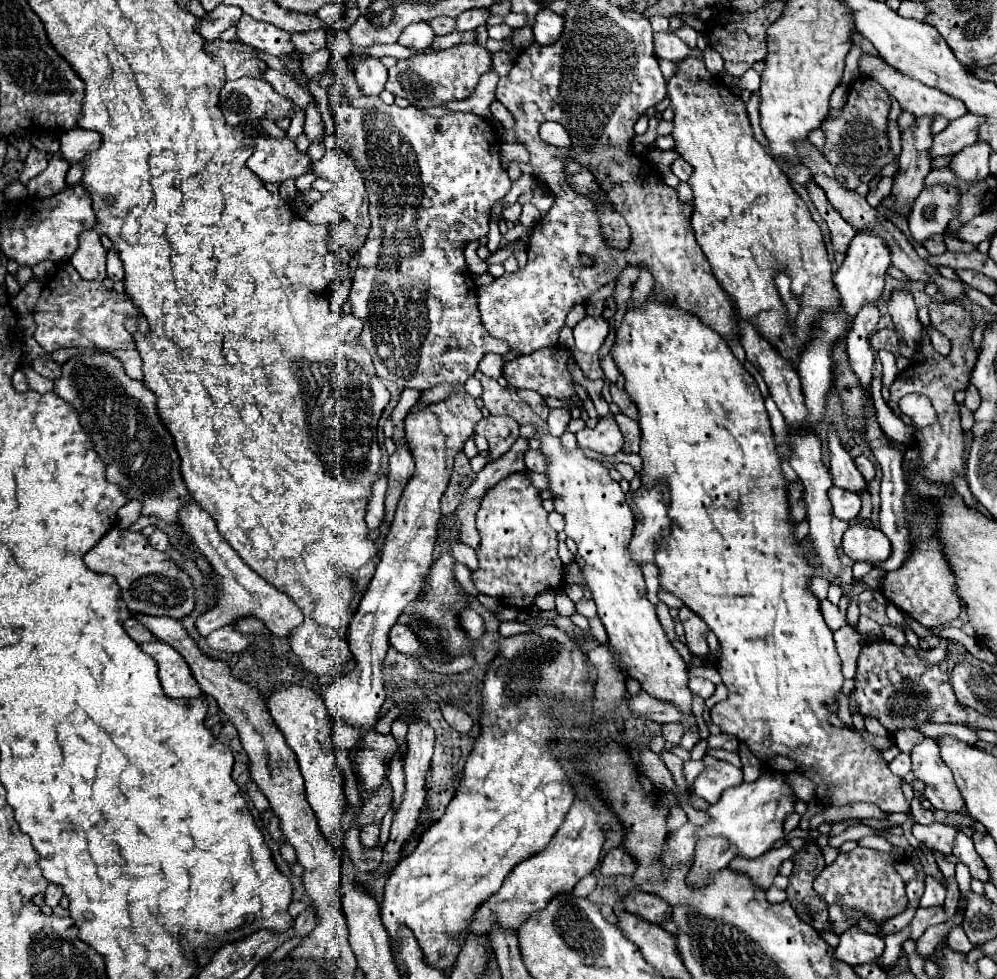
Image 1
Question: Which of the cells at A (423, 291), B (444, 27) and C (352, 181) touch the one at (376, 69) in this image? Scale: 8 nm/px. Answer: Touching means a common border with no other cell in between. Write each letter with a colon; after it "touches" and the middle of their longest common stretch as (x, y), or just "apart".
A: touches (359, 87)
B: apart
C: apart

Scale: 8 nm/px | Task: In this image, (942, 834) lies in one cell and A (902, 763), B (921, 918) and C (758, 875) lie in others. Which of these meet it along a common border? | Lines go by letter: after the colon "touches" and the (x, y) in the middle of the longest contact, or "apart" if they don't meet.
A: apart
B: apart
C: apart

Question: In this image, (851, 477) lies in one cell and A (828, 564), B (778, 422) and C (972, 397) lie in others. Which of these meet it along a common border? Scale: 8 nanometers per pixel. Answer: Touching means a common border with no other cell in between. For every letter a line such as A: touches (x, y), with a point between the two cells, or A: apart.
A: touches (831, 475)
B: apart
C: apart

